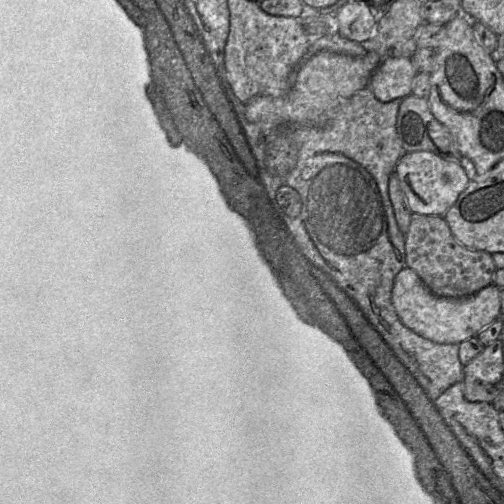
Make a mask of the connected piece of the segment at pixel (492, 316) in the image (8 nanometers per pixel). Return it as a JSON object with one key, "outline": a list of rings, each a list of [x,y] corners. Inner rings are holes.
{"outline":[[[404,267],[395,277],[392,303],[402,323],[418,335],[441,344],[460,344],[499,319],[500,290],[491,283],[468,297],[442,298],[432,294],[413,269]]]}

